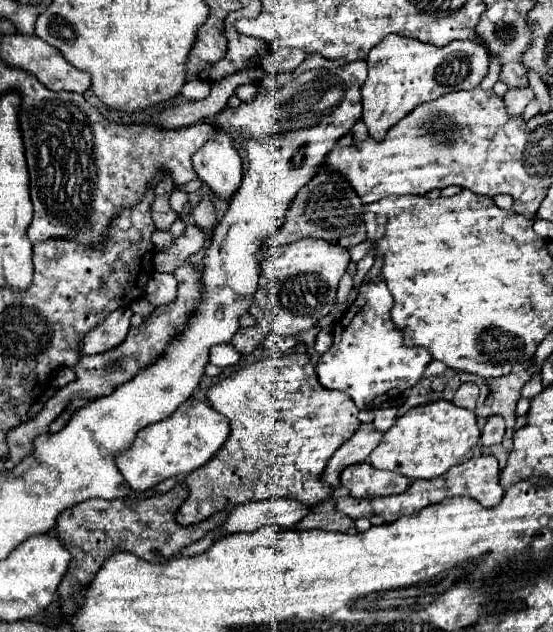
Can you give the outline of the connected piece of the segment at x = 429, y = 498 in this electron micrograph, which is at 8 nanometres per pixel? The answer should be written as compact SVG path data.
M479 456L479 458L467 460L465 464L461 464L461 468L451 468L445 474L439 476L437 480L415 480L403 494L377 498L377 500L371 500L371 504L373 504L373 512L375 514L383 516L387 522L395 522L401 516L417 514L425 506L431 506L435 502L441 502L441 500L453 498L453 496L469 496L469 498L477 500L483 506L495 506L495 504L501 502L503 492L505 490L499 484L497 458L495 456Z

